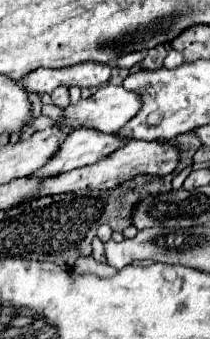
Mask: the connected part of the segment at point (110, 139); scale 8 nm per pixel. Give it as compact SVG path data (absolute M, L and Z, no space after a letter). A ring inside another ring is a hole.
M93 127L89 129L73 129L69 137L65 139L65 145L57 151L57 157L45 165L45 169L39 169L33 173L35 177L53 177L83 165L93 165L95 161L105 159L121 145L127 145L129 137L117 137L117 133L101 133Z

